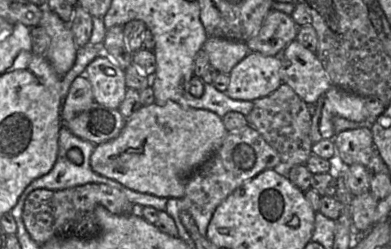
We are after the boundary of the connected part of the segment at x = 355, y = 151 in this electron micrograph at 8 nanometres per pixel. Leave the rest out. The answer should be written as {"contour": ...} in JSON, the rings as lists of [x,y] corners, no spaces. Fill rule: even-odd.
{"contour":[[[369,127],[345,130],[335,134],[333,143],[335,154],[348,166],[352,164],[367,166],[375,149]]]}

